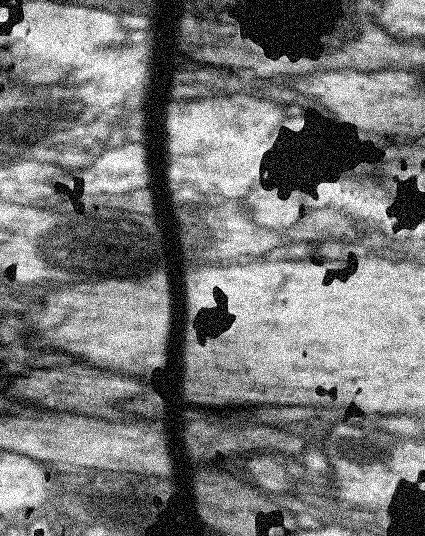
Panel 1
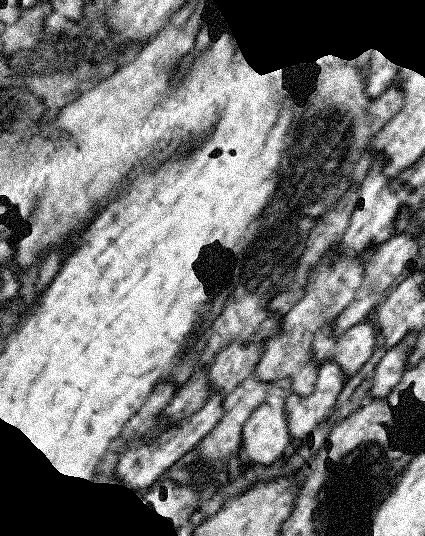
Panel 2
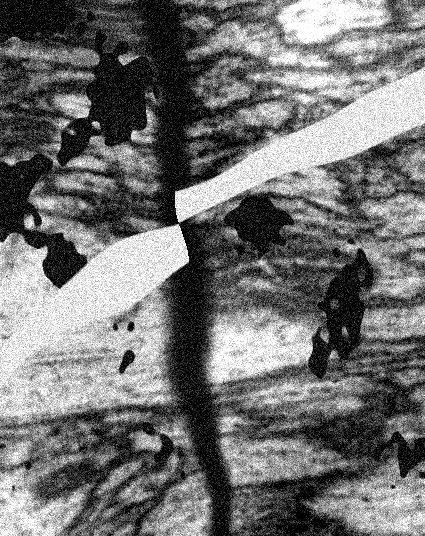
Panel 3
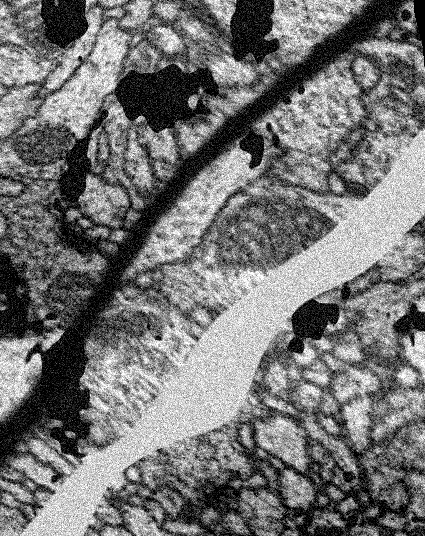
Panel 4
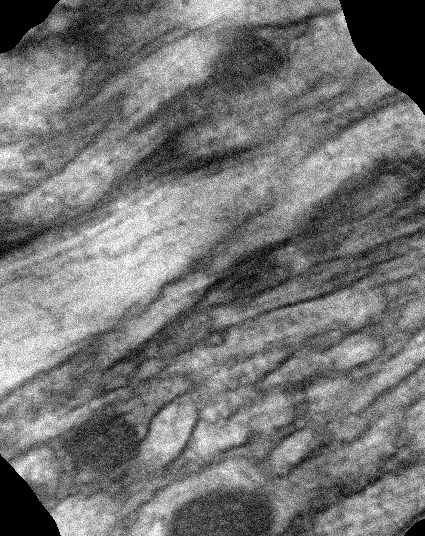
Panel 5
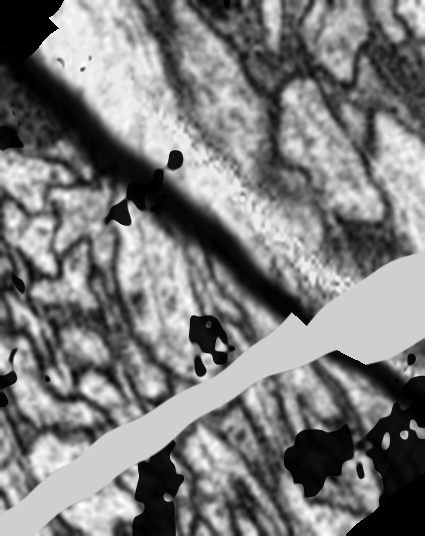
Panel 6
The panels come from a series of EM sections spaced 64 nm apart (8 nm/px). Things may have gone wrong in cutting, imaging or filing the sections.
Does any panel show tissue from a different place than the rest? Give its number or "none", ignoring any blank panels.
4

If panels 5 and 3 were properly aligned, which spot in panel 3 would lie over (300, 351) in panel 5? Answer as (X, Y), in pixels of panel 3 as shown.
(210, 138)

